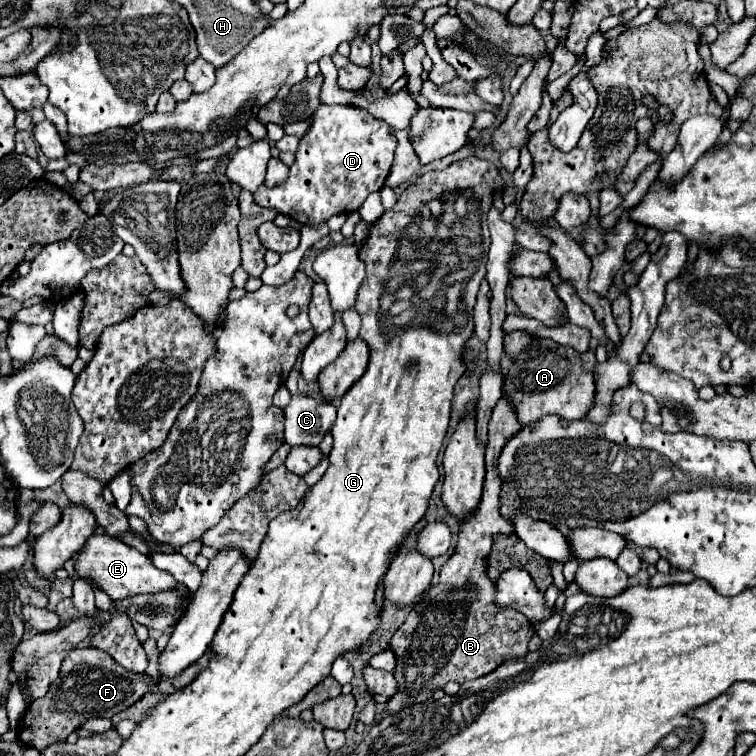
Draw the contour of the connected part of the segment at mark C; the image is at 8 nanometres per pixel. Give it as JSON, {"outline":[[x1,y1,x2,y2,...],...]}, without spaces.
{"outline":[[302,359,296,361,292,373,286,379,286,387,292,393,290,405,284,409,286,443,320,443,336,419,336,407,332,403,324,403,298,393,296,383,300,377,300,363]]}

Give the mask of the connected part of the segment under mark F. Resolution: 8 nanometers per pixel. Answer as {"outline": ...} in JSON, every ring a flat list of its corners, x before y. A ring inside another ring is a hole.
{"outline":[[94,647,80,649,80,655,78,659,74,659,74,665,62,665,60,679,62,681,52,683,44,697,34,699,26,709,18,729,18,739,24,745,42,751,56,741,64,741,74,729,80,727,84,719,90,717,110,719,114,713,120,713,122,709,136,703,148,691,146,687,148,677,144,673,126,671,108,653]]}

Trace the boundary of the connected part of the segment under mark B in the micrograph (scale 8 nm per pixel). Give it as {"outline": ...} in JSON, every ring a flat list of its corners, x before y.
{"outline":[[502,395,502,399,496,403,496,407,492,411,492,417,490,417,490,423,488,423,486,479,484,479,484,493,482,493,480,507,478,507,476,515,472,515,472,519,468,519,468,523,464,523,464,527,460,527,456,551,444,563,444,567,440,569,438,585,430,587,424,593,424,597,408,613,402,627,390,639,390,649,396,655,394,677,398,681,398,689,386,703,388,713,398,713,404,707,412,707,412,705,418,705,418,703,424,703,424,701,432,699,434,691,442,689,448,681,466,683,470,679,478,679,478,677,488,675,490,671,494,671,500,663,504,663,508,659,514,659,514,657,524,657,528,653,528,641,534,635,532,623,524,615,514,611,512,607,498,607,494,603,496,587,486,577,486,571,484,571,484,559,488,557,488,551,492,547,492,537,496,533,514,533,512,531,514,527,506,519,500,519,500,513,498,513,500,475,496,471,496,459,500,455,500,447,504,447,504,443,514,435,514,431,520,431,520,427,522,425,520,425,520,421,516,417,516,409,514,409,512,399,508,399,508,395]]}

